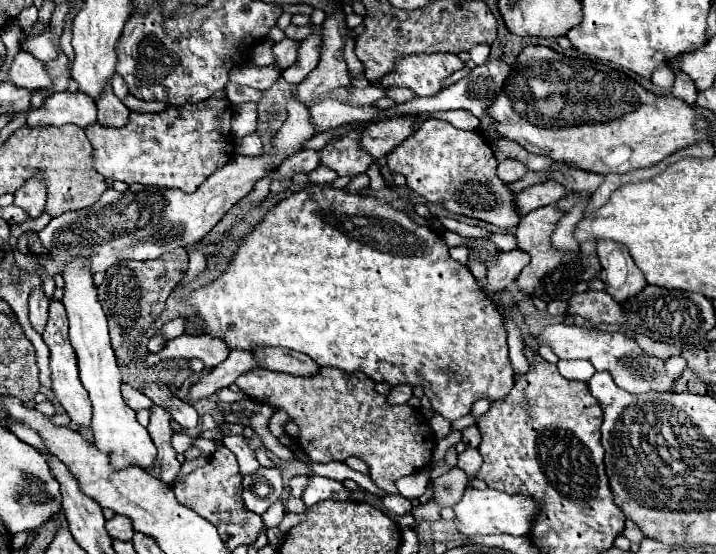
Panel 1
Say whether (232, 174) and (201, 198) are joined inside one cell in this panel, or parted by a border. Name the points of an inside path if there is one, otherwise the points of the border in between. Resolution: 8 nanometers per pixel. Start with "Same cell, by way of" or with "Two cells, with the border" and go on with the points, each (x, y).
Same cell, by way of (220, 188)

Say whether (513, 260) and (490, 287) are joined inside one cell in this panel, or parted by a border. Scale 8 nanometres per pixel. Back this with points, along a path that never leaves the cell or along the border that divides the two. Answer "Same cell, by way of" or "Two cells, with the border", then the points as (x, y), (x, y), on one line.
Same cell, by way of (501, 274)

